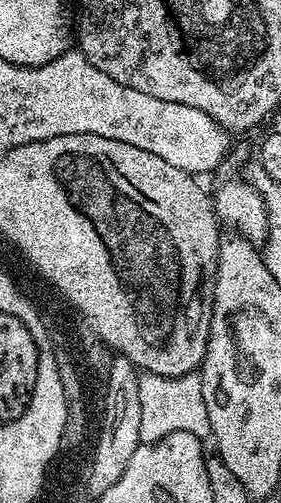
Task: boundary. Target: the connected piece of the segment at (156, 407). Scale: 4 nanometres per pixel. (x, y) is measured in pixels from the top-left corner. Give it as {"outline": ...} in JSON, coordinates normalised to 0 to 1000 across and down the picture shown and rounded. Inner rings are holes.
{"outline":[[[523,742],[495,748],[495,873],[534,885],[623,857],[665,857],[730,873],[751,863],[751,833],[737,833],[737,801],[722,801],[722,769],[701,742],[648,750],[584,750]]]}

